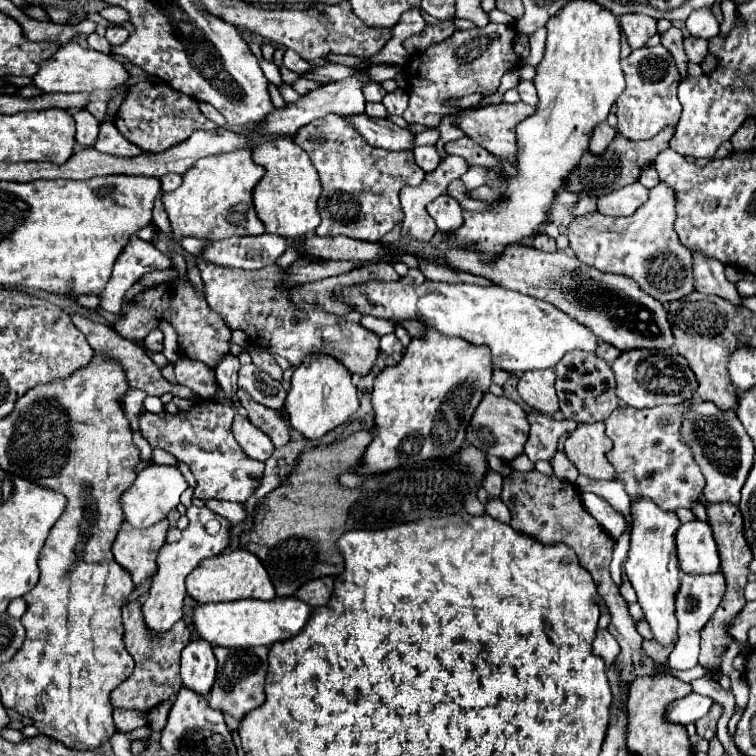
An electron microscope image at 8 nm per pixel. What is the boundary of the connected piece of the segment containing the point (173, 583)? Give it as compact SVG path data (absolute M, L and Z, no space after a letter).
M191 505L187 509L187 519L189 519L189 525L183 531L183 537L177 543L165 543L159 549L159 555L157 555L159 571L157 571L157 575L151 583L151 589L147 593L147 599L143 603L145 625L153 633L169 631L183 617L183 601L185 601L185 595L187 595L185 577L199 565L199 561L223 553L231 543L233 523L229 523L225 517L213 513L211 509Z

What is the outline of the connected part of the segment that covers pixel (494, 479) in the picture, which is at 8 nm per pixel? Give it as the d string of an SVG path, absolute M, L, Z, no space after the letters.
M489 471L487 477L485 477L485 483L483 483L485 491L493 497L499 497L499 491L501 491L501 475L495 473L495 471Z

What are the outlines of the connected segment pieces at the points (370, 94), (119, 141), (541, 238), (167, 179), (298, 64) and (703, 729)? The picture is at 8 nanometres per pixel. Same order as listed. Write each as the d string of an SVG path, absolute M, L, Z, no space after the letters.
M367 81L367 83L363 85L363 95L365 95L367 101L381 101L381 99L387 95L387 91L385 91L379 83Z
M103 121L101 123L101 131L95 143L95 149L101 153L109 153L109 155L117 155L117 157L137 157L143 151L133 145L131 141L127 141L119 129L115 127L113 121Z
M541 233L541 235L537 235L537 237L533 239L533 247L539 249L539 251L547 251L547 253L557 251L557 247L555 247L555 239L551 239L551 237L545 235L545 233Z
M167 173L165 177L161 177L161 189L165 193L175 191L179 185L181 185L181 175L177 175L177 173Z
M285 51L283 67L291 69L291 71L295 71L295 73L303 73L303 71L309 71L309 69L311 69L295 51Z
M713 703L713 705L711 705L711 711L709 711L703 719L699 719L699 721L695 723L697 733L699 733L701 737L705 737L705 739L713 739L715 733L717 733L717 719L721 717L721 713L723 713L721 705L719 705L719 703Z

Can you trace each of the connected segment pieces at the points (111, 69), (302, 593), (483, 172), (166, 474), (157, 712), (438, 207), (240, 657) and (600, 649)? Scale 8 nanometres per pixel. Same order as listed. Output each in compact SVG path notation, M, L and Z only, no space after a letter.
M77 41L63 45L51 59L43 61L33 83L45 93L91 93L97 89L117 89L129 79L127 69L111 55L81 47Z
M321 577L321 579L315 579L311 583L305 583L295 593L295 597L299 597L301 601L305 601L311 607L323 607L331 599L333 581L335 581L335 577Z
M469 167L469 171L461 179L467 185L467 189L471 191L471 189L477 189L477 187L485 185L487 183L487 175L489 175L487 167Z
M151 463L149 467L145 467L137 475L137 481L133 483L133 487L127 489L123 493L123 497L121 497L125 521L129 521L133 527L149 527L149 525L155 525L159 519L165 519L169 515L169 511L179 505L179 497L181 497L181 493L185 489L187 489L187 481L181 475L179 467Z
M167 700L148 713L149 724L153 731L160 732L164 728L171 706L172 700Z
M439 195L427 205L427 213L435 219L437 229L443 233L453 231L463 223L463 209L455 199L451 199L451 195Z
M215 645L215 657L217 657L217 679L209 693L209 705L221 709L223 713L229 713L235 719L243 719L251 709L265 703L265 675L267 675L267 647L247 647L247 649L229 649Z
M607 629L597 631L597 637L593 641L593 655L601 657L607 667L611 667L615 657L619 655L619 643L615 641L615 637Z

